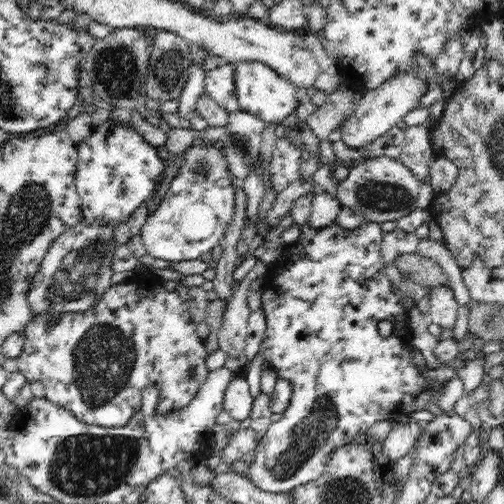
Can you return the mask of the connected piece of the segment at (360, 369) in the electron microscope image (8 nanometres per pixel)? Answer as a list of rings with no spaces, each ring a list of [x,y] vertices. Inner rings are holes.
[[[367,221],[356,227],[354,230],[348,230],[336,222],[329,225],[322,225],[321,227],[312,227],[310,223],[306,222],[299,225],[300,236],[294,244],[286,246],[282,256],[276,260],[271,266],[270,272],[264,277],[263,294],[260,296],[260,309],[264,314],[265,329],[262,342],[260,343],[257,354],[264,358],[264,362],[278,374],[278,379],[283,379],[290,383],[292,387],[291,397],[282,413],[280,420],[273,422],[270,428],[266,430],[266,434],[262,436],[262,440],[257,444],[254,450],[254,461],[249,464],[248,478],[258,489],[271,493],[285,493],[293,489],[294,486],[302,484],[303,482],[310,482],[318,478],[319,474],[325,469],[326,463],[330,460],[331,452],[339,446],[349,443],[356,434],[364,432],[366,428],[372,427],[378,420],[390,420],[394,422],[400,417],[405,417],[410,412],[424,412],[430,410],[430,406],[439,404],[442,398],[443,385],[433,382],[430,378],[426,378],[423,372],[419,370],[419,366],[414,361],[411,344],[411,338],[408,336],[408,314],[402,302],[403,298],[397,294],[396,288],[386,276],[385,269],[387,263],[383,260],[381,254],[381,243],[384,237],[384,232],[380,224],[374,221]],[[388,321],[392,323],[392,332],[389,336],[384,337],[380,335],[378,323]]]

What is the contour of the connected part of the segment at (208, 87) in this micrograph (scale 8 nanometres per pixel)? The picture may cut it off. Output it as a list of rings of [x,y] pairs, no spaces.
[[[225,62],[207,72],[204,90],[214,102],[229,113],[239,111],[231,63]]]

